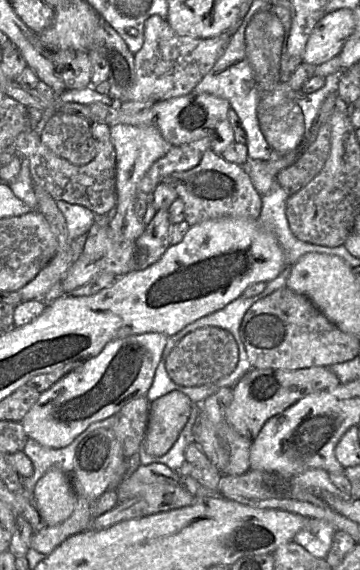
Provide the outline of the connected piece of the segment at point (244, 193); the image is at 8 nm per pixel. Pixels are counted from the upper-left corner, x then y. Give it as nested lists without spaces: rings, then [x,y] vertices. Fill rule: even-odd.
[[[207,150],[199,164],[192,169],[181,172],[174,172],[167,176],[164,183],[172,186],[185,205],[185,218],[190,226],[200,222],[216,219],[225,216],[257,219],[262,208],[262,195],[255,189],[250,176],[244,171],[241,165],[225,160],[213,150]]]

